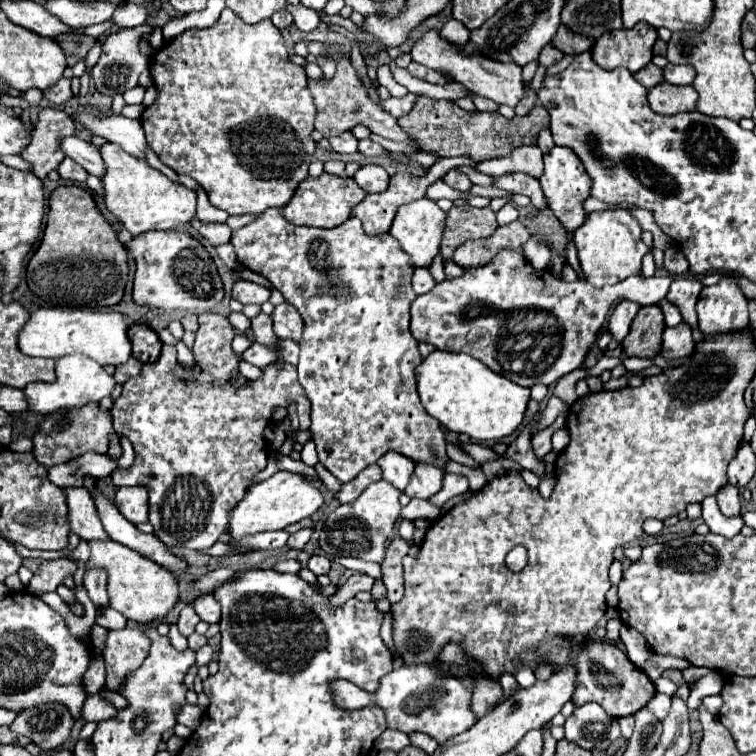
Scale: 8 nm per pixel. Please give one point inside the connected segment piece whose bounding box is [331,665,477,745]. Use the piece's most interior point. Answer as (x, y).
(440, 706)

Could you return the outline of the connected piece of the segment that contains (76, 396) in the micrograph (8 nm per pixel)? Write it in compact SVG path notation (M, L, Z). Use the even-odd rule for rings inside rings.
M65 355L57 359L57 381L53 383L29 383L23 391L27 395L31 411L39 415L47 415L57 409L71 409L71 407L83 407L89 401L101 401L103 397L111 395L115 387L115 379L91 357L87 355Z

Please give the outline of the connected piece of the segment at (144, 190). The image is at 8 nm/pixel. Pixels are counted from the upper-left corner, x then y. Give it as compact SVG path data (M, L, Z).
M105 143L101 147L101 155L107 167L107 173L101 179L105 187L105 205L123 223L123 227L131 231L131 235L139 235L153 229L175 229L195 217L197 193L193 189L171 181L161 171L153 169L147 161L135 159L119 145Z

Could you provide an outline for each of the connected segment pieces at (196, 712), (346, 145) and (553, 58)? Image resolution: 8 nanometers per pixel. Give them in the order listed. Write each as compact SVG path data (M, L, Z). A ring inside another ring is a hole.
M185 703L185 707L179 709L177 723L183 723L183 725L187 725L191 731L195 731L195 729L199 727L201 719L203 719L203 711L201 711L197 705L189 705L189 703Z
M345 131L339 137L329 137L329 143L331 143L331 149L337 153L349 153L349 155L357 153L357 139L353 137L351 131Z
M547 43L547 45L543 47L541 55L539 55L539 63L545 65L545 67L549 67L549 65L561 61L561 59L563 59L563 53L561 53L553 43Z

